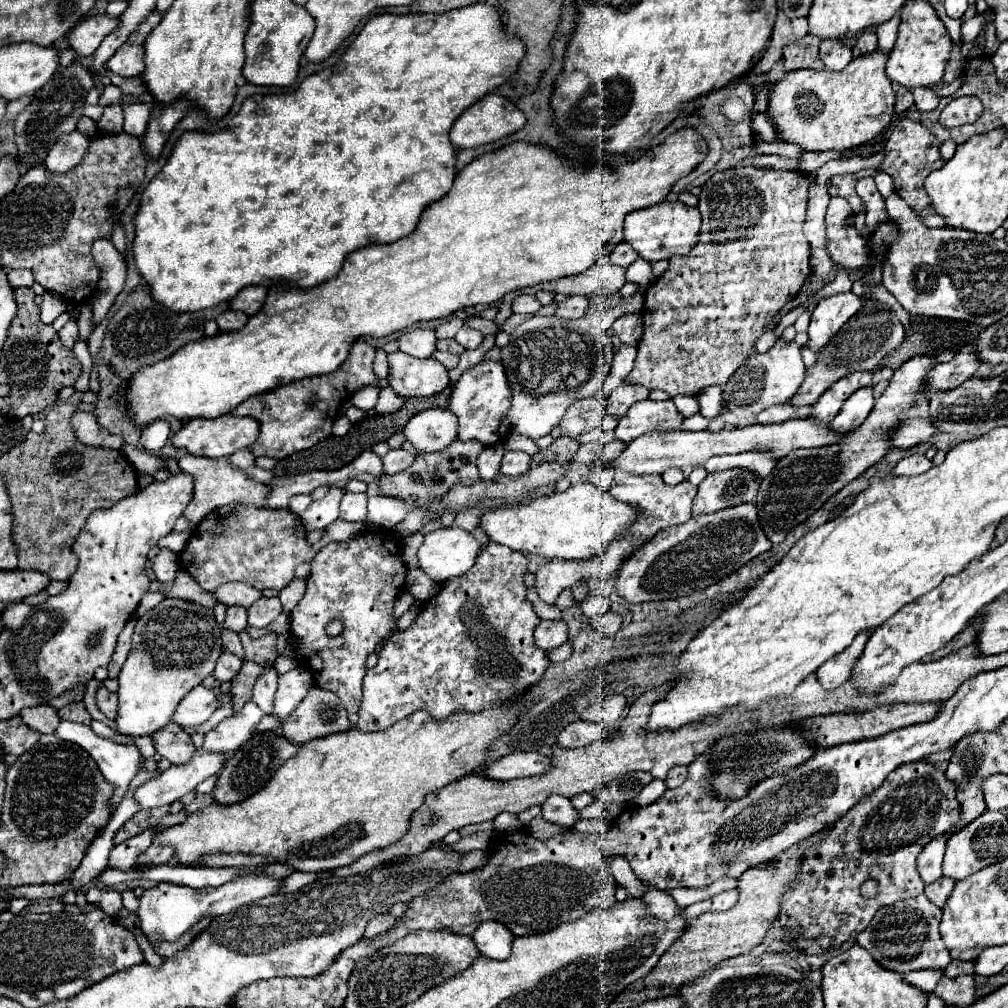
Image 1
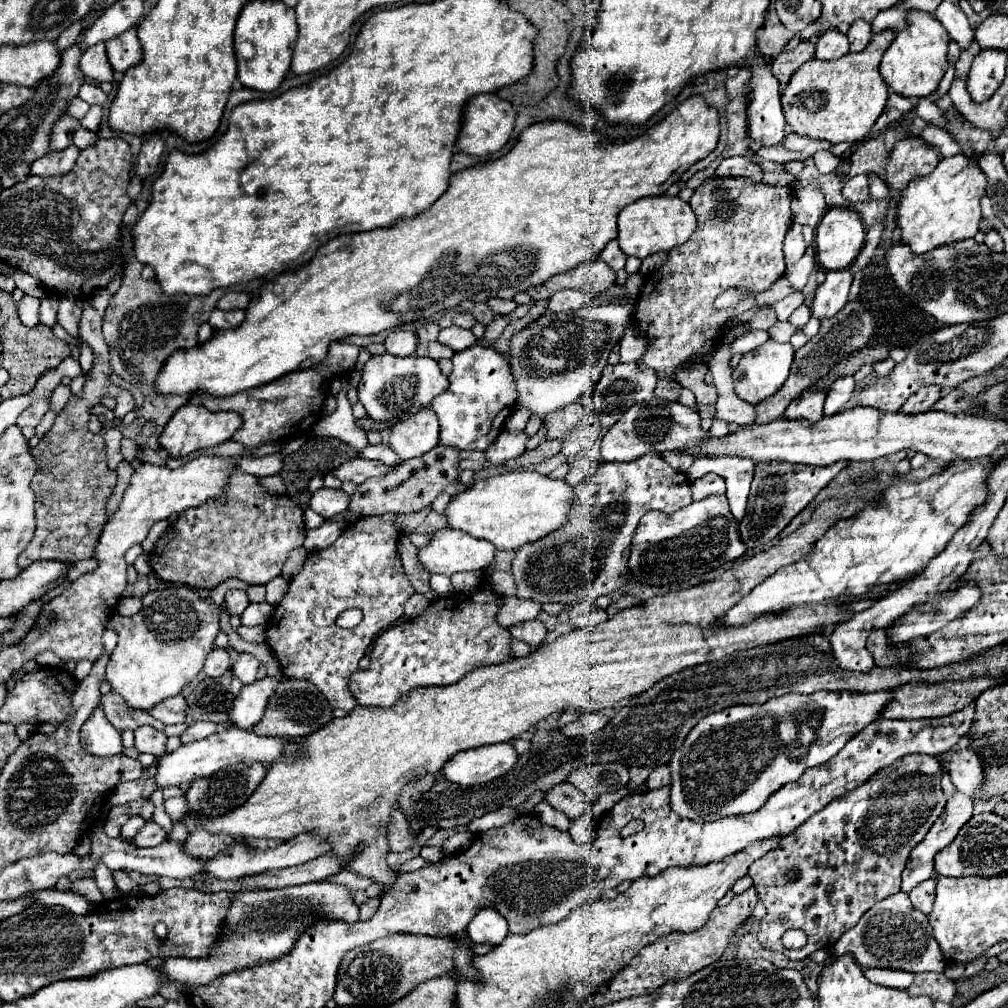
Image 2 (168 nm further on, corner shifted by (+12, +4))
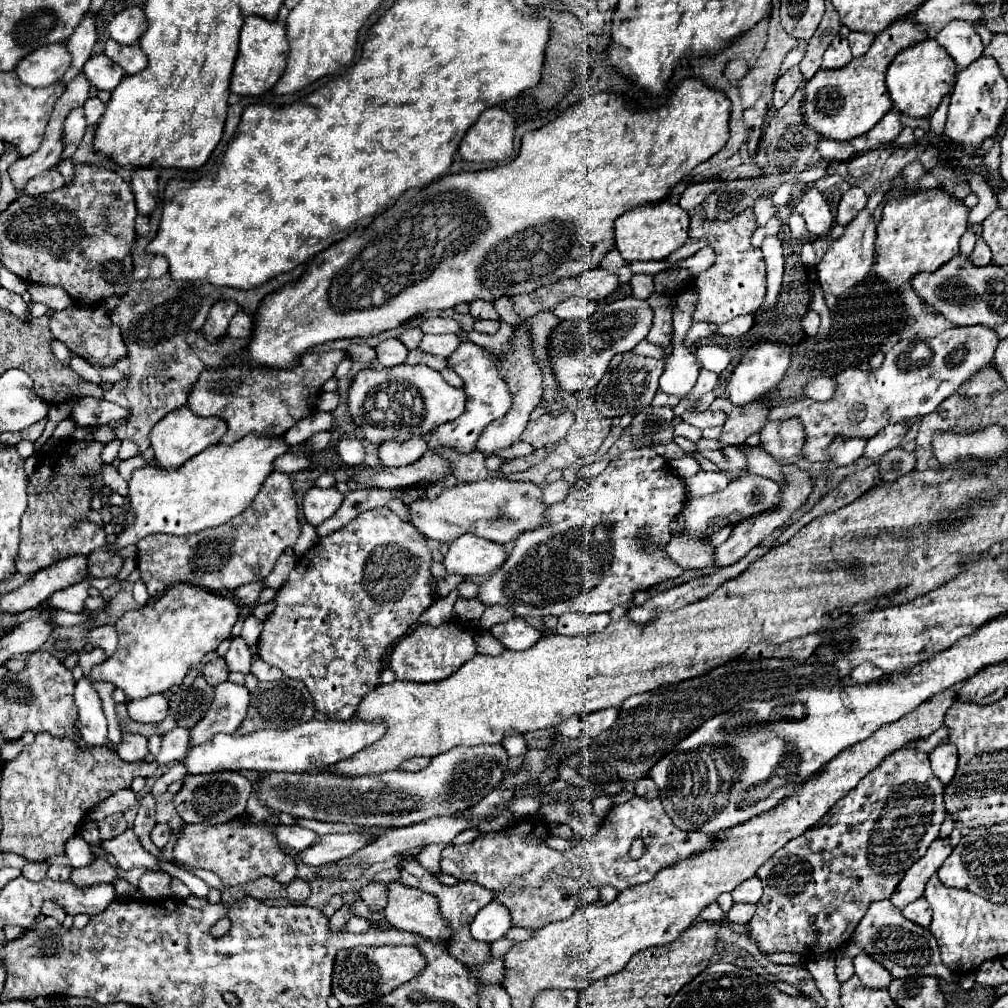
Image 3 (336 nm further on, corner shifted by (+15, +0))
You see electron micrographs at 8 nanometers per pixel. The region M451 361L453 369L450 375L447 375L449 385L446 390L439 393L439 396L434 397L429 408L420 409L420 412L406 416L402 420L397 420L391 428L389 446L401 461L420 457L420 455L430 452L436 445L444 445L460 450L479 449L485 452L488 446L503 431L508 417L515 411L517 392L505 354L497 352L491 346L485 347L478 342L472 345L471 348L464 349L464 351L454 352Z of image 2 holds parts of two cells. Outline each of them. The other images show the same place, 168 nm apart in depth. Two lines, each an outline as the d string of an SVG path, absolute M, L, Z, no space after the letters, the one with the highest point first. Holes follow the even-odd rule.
M479 342L464 351L454 352L451 361L453 369L447 375L449 385L434 397L430 406L440 424L439 445L485 452L516 409L517 392L509 362L505 354Z
M432 408L397 420L391 428L389 446L401 460L420 457L439 445L440 424Z

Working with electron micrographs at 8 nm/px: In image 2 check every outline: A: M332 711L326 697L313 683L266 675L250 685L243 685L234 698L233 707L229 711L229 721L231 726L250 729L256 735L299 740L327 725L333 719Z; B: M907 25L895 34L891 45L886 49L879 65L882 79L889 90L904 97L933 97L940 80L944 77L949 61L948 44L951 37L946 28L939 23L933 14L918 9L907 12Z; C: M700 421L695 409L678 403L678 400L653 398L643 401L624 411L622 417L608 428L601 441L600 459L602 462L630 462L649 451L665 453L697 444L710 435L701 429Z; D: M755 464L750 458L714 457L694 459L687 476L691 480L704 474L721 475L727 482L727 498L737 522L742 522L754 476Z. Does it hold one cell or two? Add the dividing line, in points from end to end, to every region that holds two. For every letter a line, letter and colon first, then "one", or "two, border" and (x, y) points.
A: two, border (282, 677), (269, 696), (263, 715), (250, 729)
B: one
C: one
D: one

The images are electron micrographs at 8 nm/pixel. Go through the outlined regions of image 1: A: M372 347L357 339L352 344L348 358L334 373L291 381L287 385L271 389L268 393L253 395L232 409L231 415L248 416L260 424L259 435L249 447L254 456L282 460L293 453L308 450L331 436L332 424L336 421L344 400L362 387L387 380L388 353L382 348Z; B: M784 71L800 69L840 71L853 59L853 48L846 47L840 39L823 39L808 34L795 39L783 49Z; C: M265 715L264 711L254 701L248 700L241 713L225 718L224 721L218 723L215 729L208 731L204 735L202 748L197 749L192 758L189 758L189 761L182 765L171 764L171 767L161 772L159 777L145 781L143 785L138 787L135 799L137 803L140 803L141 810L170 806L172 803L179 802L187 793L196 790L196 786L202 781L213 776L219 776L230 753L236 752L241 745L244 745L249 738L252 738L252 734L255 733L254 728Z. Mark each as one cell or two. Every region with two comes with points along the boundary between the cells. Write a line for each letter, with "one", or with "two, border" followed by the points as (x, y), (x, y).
A: two, border (375, 349), (371, 368), (379, 380)
B: two, border (821, 40), (818, 56), (823, 62), (824, 68)
C: two, border (200, 749), (221, 751), (229, 754)

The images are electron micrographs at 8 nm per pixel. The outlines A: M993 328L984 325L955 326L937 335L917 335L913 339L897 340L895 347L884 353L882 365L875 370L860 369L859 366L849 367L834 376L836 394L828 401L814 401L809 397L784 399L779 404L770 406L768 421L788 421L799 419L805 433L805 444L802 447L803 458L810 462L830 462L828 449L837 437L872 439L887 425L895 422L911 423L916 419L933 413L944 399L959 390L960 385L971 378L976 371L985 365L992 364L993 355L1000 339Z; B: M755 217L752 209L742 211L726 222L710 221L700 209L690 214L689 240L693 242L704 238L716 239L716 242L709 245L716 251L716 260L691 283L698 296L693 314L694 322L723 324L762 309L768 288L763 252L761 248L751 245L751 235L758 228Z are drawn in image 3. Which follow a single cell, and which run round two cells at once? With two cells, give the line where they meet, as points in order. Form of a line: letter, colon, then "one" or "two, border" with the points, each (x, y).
A: one
B: one

